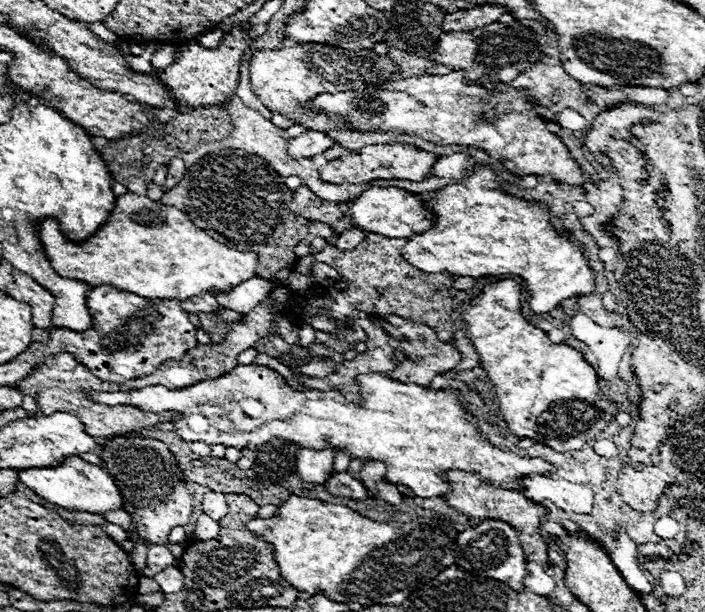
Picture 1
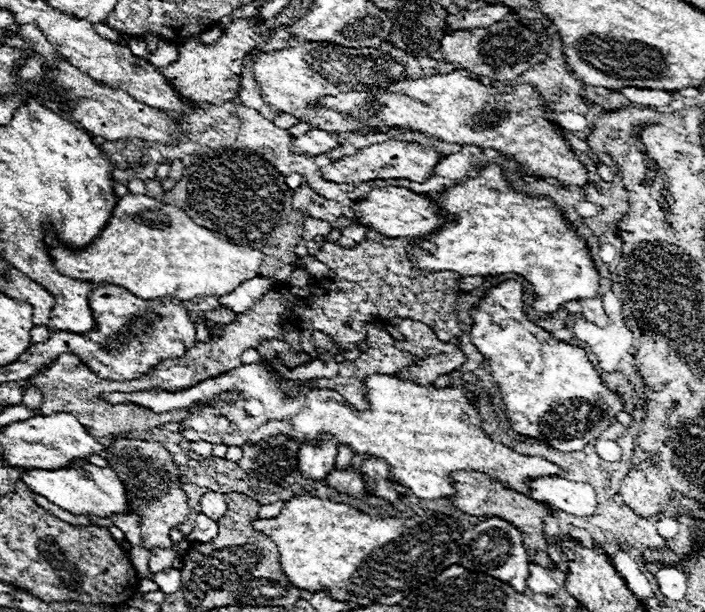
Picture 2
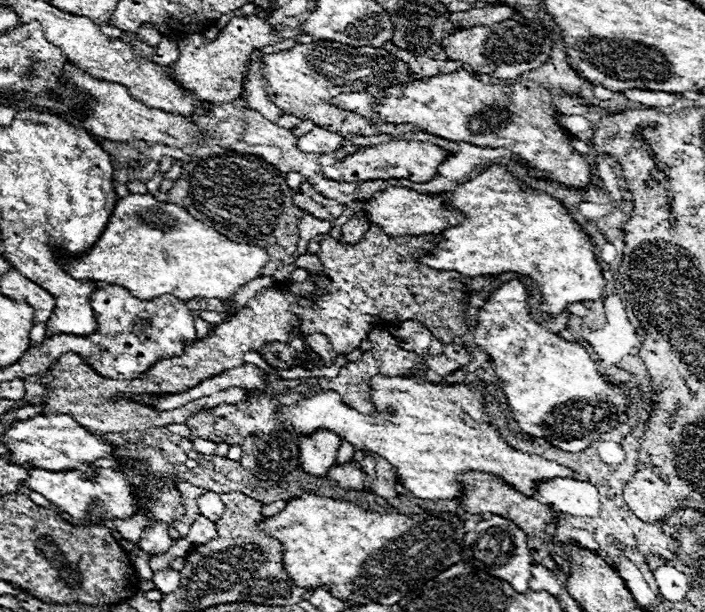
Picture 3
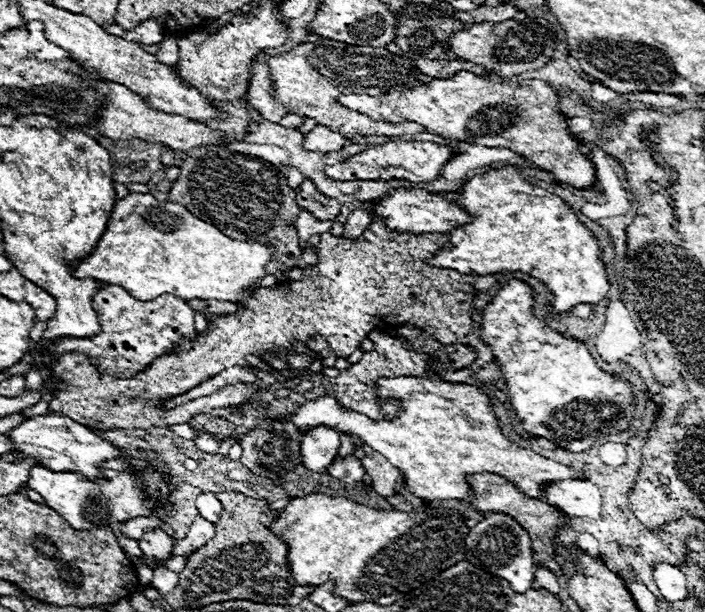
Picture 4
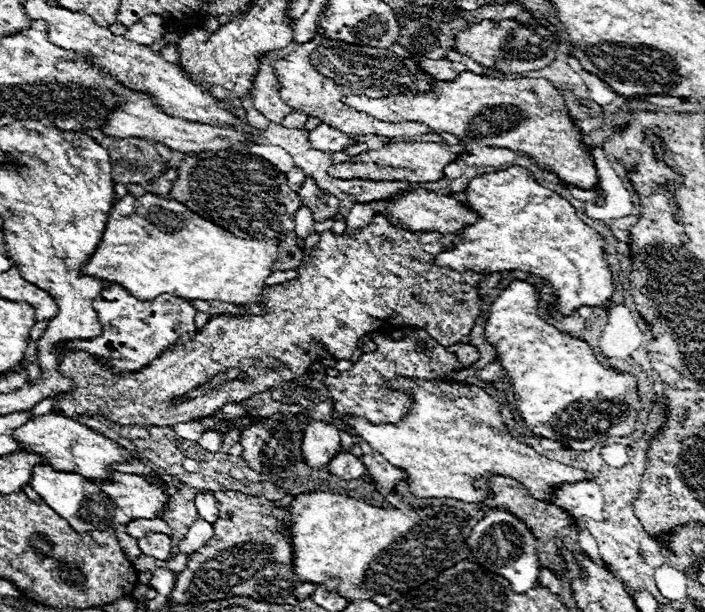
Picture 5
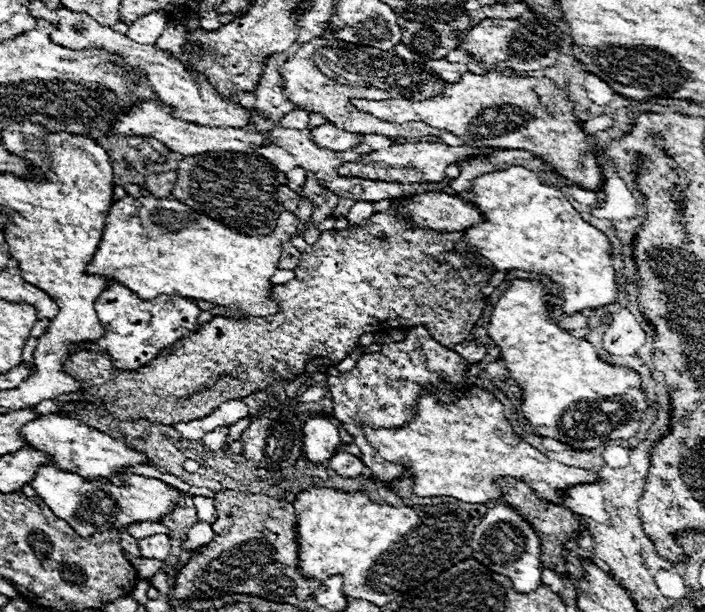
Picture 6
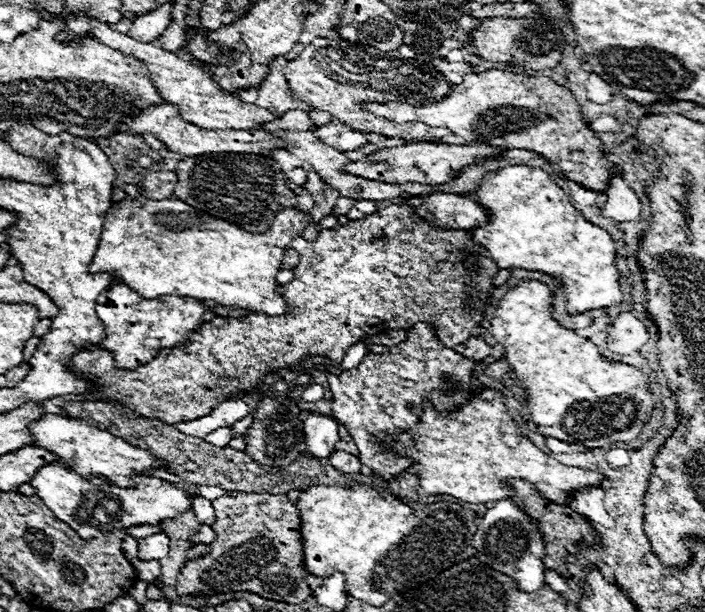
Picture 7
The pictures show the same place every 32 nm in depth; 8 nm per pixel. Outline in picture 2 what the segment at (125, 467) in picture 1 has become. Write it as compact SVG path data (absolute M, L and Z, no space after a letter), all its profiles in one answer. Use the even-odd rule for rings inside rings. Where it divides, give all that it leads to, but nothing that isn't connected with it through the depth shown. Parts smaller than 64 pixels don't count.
M118 440L112 442L104 454L110 460L110 466L126 482L130 506L138 508L138 514L144 518L140 526L142 546L146 550L170 548L172 540L168 536L170 528L184 522L188 516L186 494L180 490L180 476L176 464L170 460L170 454L154 442L144 440Z

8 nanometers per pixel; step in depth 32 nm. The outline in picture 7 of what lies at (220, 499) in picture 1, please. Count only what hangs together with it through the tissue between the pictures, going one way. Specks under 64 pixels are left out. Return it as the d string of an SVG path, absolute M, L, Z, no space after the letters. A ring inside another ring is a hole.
M196 498L194 504L192 504L192 510L194 510L194 516L196 516L196 522L198 524L208 524L212 526L216 522L216 514L214 514L214 508L212 508L212 502L206 500L206 498Z

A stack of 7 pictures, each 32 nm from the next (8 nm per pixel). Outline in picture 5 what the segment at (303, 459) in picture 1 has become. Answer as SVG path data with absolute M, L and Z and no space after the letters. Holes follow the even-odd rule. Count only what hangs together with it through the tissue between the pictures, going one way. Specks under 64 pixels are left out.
M310 422L304 428L302 454L312 468L322 468L340 452L338 428L330 422Z

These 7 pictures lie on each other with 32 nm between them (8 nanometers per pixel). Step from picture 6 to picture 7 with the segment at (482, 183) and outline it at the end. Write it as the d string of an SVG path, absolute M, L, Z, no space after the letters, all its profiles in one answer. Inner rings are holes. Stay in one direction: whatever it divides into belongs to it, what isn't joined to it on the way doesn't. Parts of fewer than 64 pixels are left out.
M528 166L502 168L482 178L482 186L474 192L474 198L490 210L492 220L482 228L474 228L472 236L486 248L488 256L496 260L500 268L540 270L558 278L568 296L568 314L582 314L594 308L608 308L624 302L624 294L620 290L620 272L616 268L618 244L606 230L588 222L570 204L570 198L562 192L562 188L556 186L556 182L550 180L548 172Z

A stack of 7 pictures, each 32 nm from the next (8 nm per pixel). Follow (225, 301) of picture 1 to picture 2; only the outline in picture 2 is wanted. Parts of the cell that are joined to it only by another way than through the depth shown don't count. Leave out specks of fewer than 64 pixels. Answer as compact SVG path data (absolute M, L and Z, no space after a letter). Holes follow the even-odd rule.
M254 278L244 282L240 288L236 288L232 294L218 298L226 308L230 308L232 312L246 312L250 310L250 306L254 304L254 300L258 300L264 292L268 292L274 286L272 278Z

